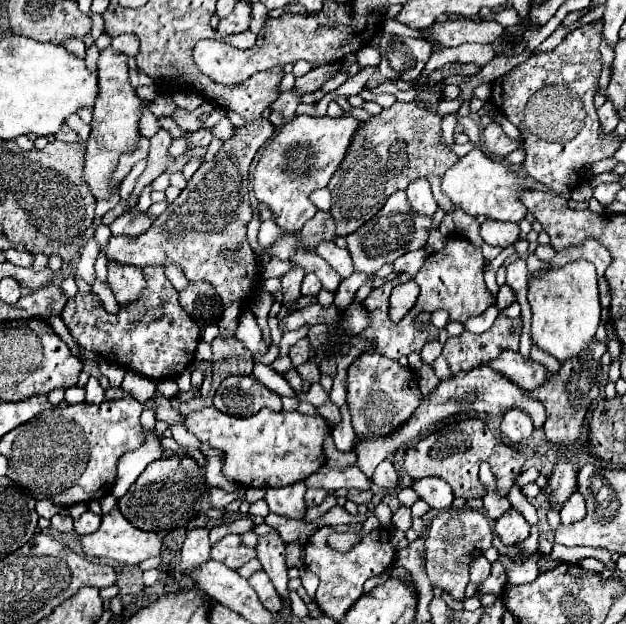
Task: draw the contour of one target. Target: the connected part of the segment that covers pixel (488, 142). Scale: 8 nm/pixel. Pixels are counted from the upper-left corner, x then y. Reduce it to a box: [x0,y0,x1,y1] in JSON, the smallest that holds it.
[482,124,522,158]

